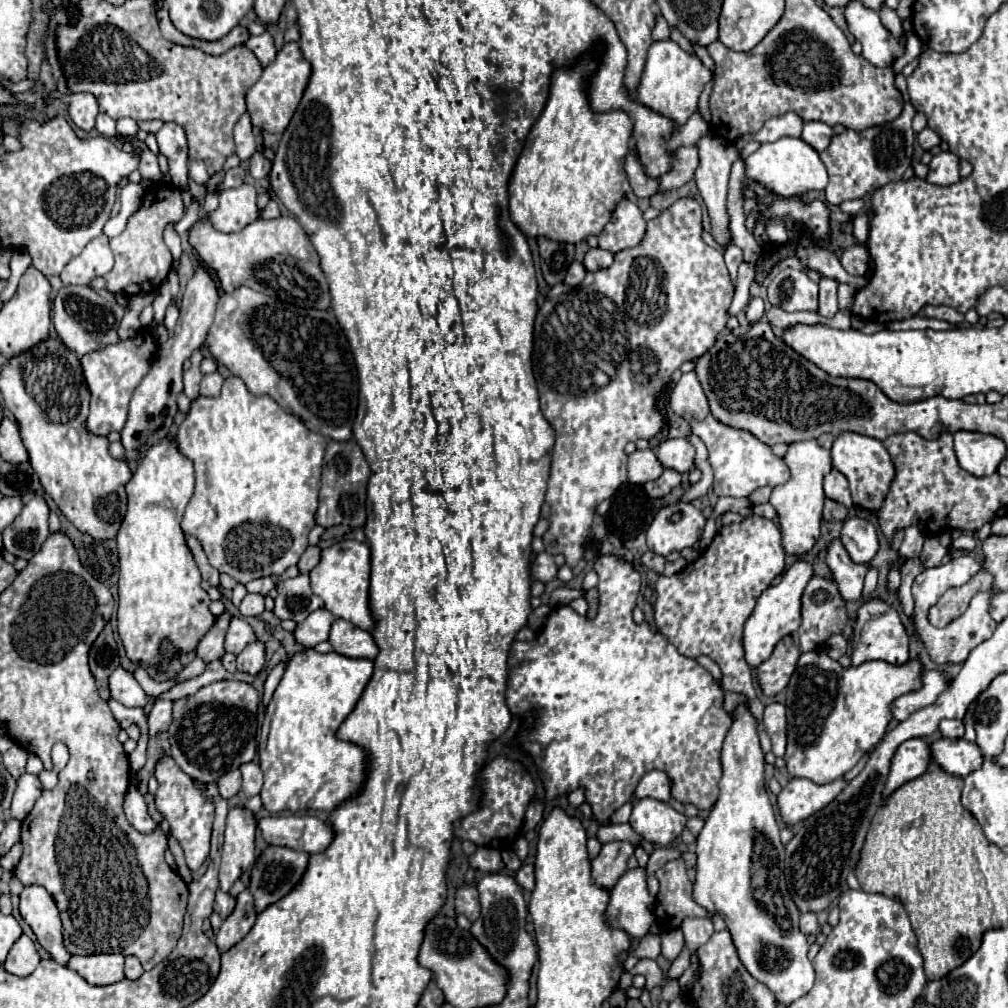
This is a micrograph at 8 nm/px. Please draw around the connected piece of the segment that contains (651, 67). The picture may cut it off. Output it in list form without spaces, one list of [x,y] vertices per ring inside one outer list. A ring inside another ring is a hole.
[[[657,40],[649,48],[645,70],[637,86],[635,98],[647,108],[671,118],[677,126],[683,126],[697,110],[699,94],[709,80],[711,80],[711,70],[699,60],[699,56],[685,52],[673,40]]]

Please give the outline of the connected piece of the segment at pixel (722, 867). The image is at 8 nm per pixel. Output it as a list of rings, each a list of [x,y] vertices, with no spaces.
[[[741,702],[733,714],[733,724],[721,748],[721,766],[723,776],[719,780],[719,800],[715,802],[703,830],[697,836],[697,878],[693,884],[693,900],[709,914],[717,914],[725,920],[743,966],[755,980],[763,982],[777,996],[777,1002],[789,1006],[793,1000],[811,990],[815,972],[807,958],[807,936],[799,930],[801,912],[787,892],[783,876],[785,846],[779,838],[777,816],[765,790],[765,760],[759,744],[757,718],[751,714],[747,702]]]

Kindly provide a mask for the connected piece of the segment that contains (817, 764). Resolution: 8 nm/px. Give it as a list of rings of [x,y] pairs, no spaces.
[[[815,650],[801,654],[797,668],[791,676],[791,686],[787,686],[787,752],[785,762],[791,776],[809,778],[813,782],[831,782],[849,772],[859,758],[875,748],[885,736],[887,724],[893,720],[891,704],[909,692],[923,686],[923,664],[919,658],[909,658],[905,664],[889,664],[885,660],[865,662],[861,666],[843,668],[837,660],[829,658],[827,652]]]

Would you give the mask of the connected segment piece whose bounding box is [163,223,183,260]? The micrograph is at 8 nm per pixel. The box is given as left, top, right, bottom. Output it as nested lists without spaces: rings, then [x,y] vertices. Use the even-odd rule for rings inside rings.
[[[170,223],[165,227],[163,238],[167,247],[171,251],[174,260],[179,260],[182,257],[181,239],[178,233],[174,230],[174,224]]]

